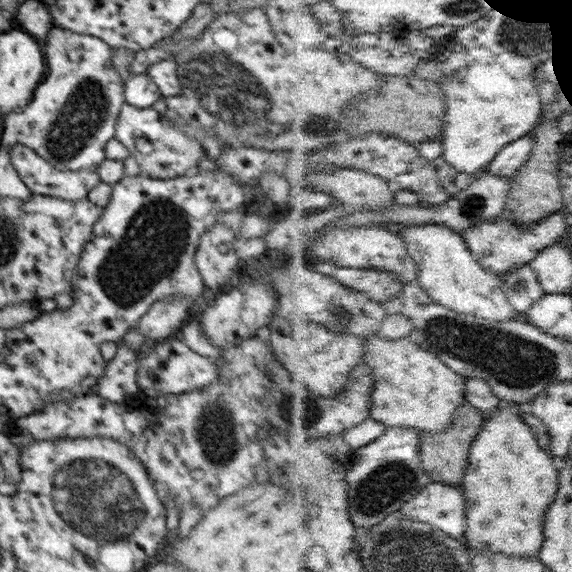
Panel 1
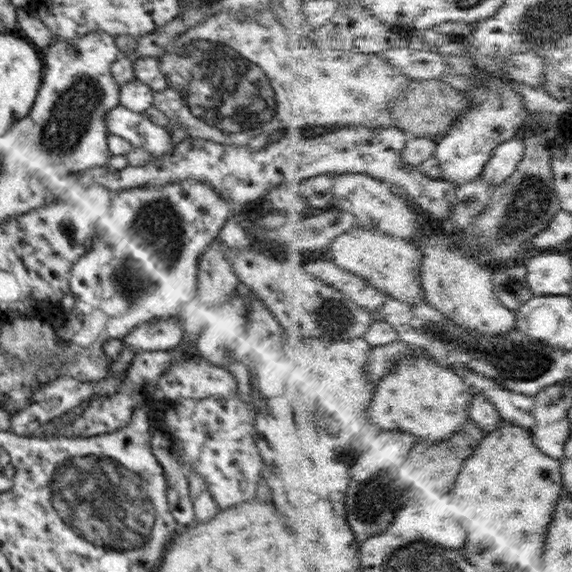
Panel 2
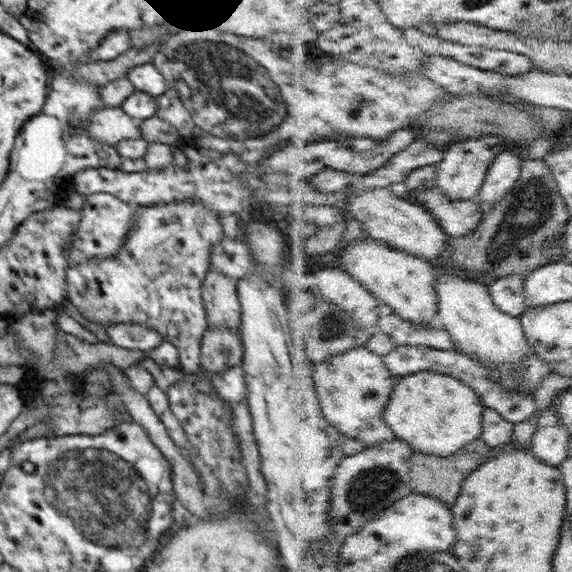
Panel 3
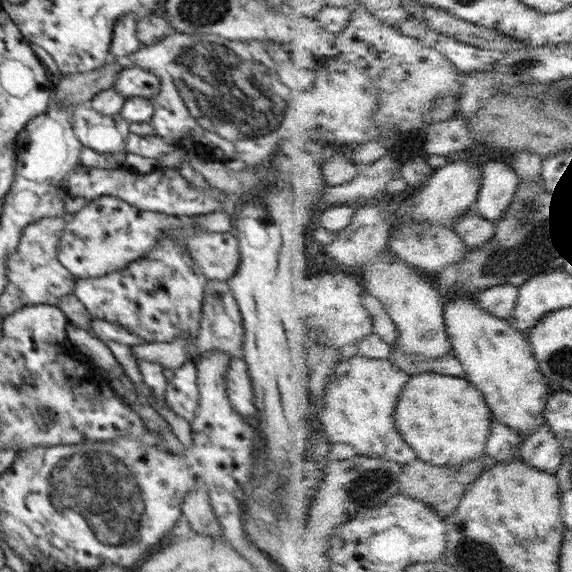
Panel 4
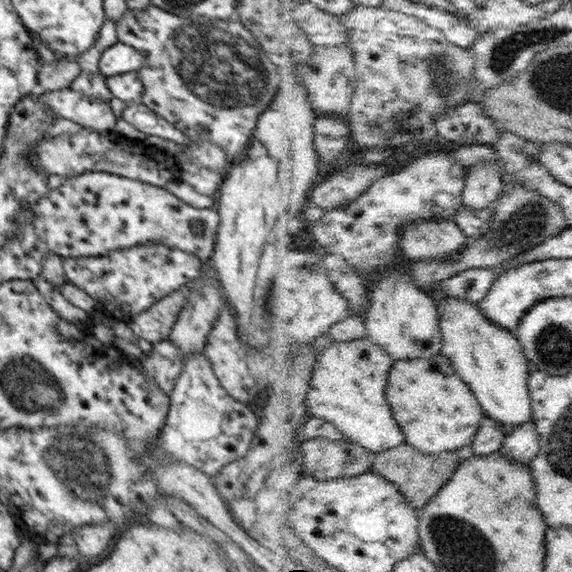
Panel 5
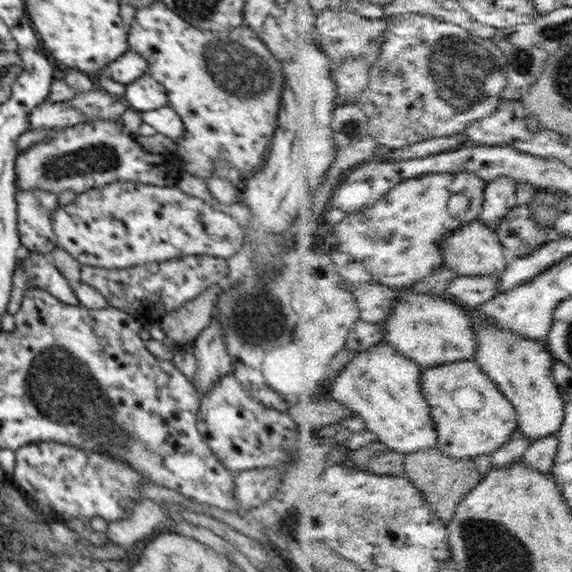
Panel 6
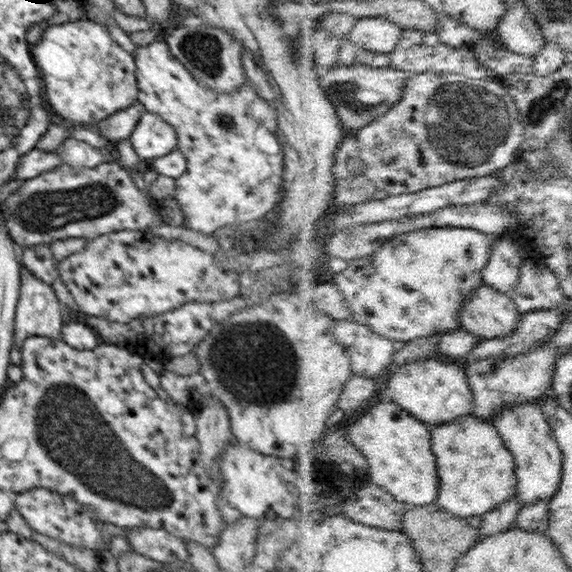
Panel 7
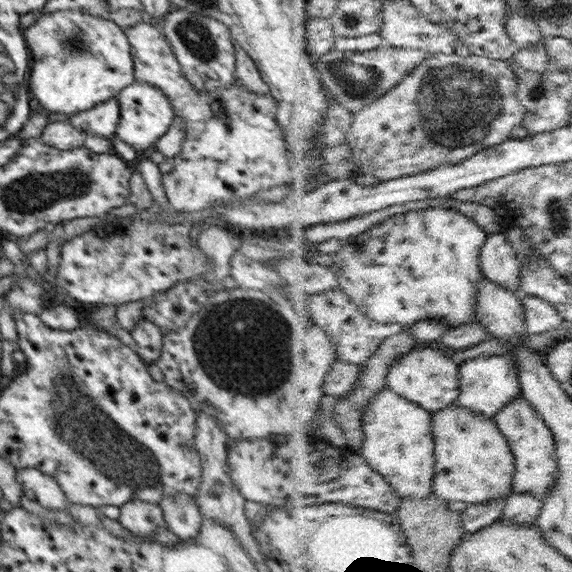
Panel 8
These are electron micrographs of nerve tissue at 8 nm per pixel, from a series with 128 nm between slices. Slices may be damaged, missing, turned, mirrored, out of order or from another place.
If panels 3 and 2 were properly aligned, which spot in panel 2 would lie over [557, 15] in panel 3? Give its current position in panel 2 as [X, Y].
[553, 12]

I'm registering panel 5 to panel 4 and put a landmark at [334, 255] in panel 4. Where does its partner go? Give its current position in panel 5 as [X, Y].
[319, 231]

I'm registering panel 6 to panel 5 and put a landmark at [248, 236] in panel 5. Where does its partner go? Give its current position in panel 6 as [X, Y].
[269, 236]

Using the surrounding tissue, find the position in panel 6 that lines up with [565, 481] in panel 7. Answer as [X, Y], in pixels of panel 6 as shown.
[566, 431]

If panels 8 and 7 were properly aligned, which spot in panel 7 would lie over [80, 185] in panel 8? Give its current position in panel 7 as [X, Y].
[88, 205]

